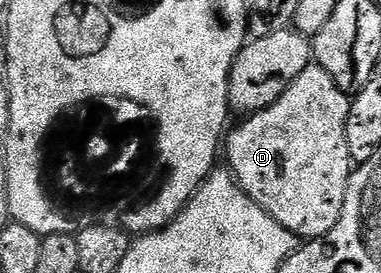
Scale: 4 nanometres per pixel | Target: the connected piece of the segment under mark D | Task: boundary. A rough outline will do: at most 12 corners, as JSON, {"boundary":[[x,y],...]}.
{"boundary":[[313,62],[226,133],[243,193],[304,241],[341,218],[351,102]]}

